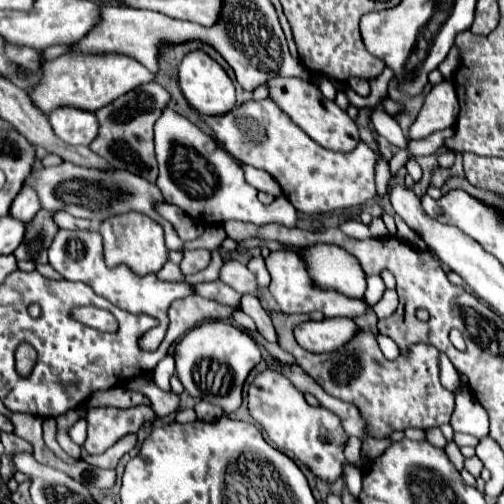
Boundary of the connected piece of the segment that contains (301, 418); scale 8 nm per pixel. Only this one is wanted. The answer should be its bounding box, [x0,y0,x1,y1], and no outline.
[249,369,349,483]

